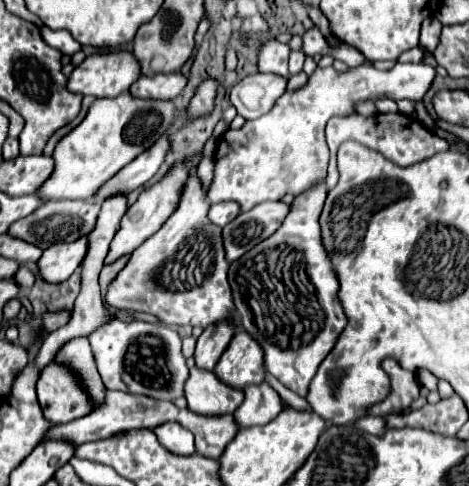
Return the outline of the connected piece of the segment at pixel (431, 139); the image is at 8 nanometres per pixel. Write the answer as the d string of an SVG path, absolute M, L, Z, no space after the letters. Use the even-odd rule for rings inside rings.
M395 112L395 114L375 114L375 116L361 116L361 114L349 114L345 117L333 117L329 120L325 128L326 141L331 150L331 160L327 169L327 186L333 188L339 180L339 170L337 170L337 148L347 142L347 140L355 140L361 142L377 152L381 152L385 158L389 158L391 162L395 162L397 166L413 166L417 162L423 162L431 156L435 156L437 152L445 152L449 150L447 140L439 138L435 132L429 132L419 120L415 120L413 116Z

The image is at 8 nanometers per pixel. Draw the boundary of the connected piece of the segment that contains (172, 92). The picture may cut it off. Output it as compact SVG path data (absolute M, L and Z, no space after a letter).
M181 72L173 74L153 74L153 76L141 76L133 86L131 94L137 98L151 98L151 100L173 100L177 98L183 88L187 86L187 78Z

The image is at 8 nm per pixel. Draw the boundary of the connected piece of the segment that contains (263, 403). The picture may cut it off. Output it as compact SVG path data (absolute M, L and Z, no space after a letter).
M249 384L245 388L245 400L235 410L235 420L241 428L259 426L271 422L283 410L283 402L279 394L267 384Z

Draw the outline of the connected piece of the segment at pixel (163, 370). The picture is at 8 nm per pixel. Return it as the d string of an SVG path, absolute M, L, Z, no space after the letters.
M113 316L103 330L91 334L89 342L105 390L123 390L167 402L183 396L183 384L189 378L189 368L181 352L181 336L171 326L139 320L125 324Z

